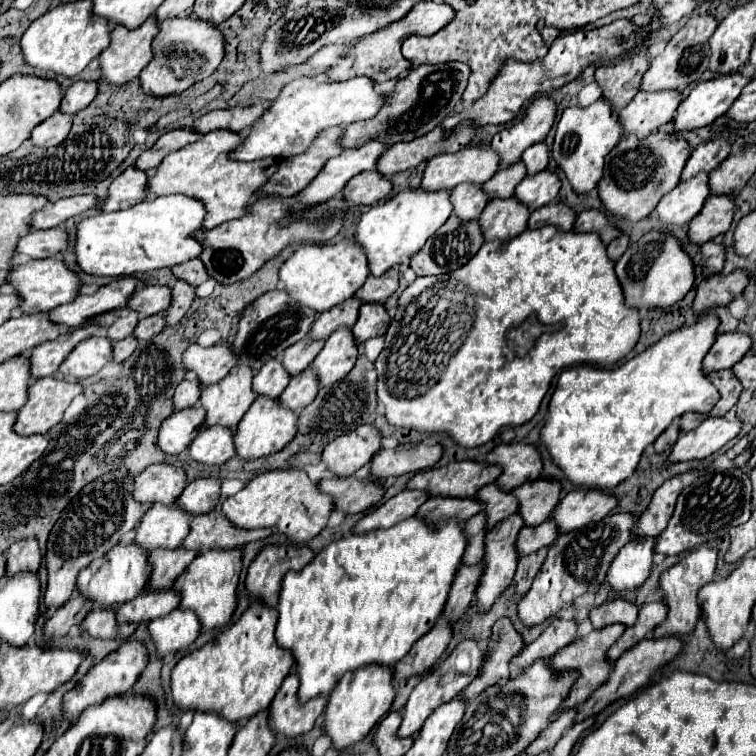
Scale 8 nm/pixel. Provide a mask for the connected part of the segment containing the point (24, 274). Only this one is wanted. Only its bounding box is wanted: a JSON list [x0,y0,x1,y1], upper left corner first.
[6,257,80,315]

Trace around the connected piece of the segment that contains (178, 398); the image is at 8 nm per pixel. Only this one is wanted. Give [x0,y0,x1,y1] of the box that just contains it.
[174,379,202,409]

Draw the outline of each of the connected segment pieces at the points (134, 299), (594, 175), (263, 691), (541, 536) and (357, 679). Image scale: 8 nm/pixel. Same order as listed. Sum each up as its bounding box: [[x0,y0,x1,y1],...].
[[126,285,170,317],[552,97,624,193],[172,601,296,723],[518,519,558,555],[324,663,394,749]]

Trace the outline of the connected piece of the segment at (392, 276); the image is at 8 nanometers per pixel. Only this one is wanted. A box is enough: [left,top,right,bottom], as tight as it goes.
[356,267,400,303]

